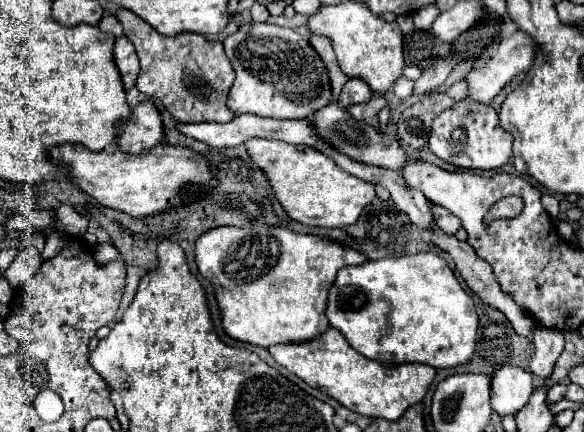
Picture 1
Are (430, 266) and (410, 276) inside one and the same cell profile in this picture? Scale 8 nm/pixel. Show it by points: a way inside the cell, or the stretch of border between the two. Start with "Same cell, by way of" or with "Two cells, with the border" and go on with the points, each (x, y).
Same cell, by way of (420, 272)

